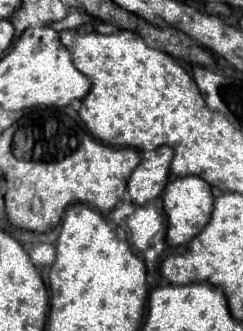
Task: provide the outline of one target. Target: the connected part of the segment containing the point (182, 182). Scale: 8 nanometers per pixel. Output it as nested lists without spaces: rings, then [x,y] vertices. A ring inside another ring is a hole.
[[[197,175],[175,177],[163,189],[163,209],[167,215],[167,243],[177,247],[189,243],[209,221],[213,211],[213,195],[207,181]]]

